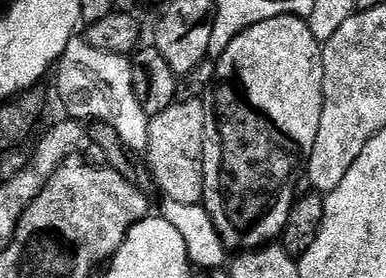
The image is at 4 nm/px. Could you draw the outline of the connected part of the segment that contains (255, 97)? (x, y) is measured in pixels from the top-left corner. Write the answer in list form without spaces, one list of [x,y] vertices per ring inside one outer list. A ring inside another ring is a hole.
[[[277,16],[268,18],[264,22],[256,22],[256,26],[248,26],[224,50],[222,56],[217,57],[216,83],[204,97],[206,106],[206,129],[204,130],[204,154],[202,155],[202,169],[204,170],[204,194],[201,205],[211,216],[216,230],[227,249],[249,250],[251,248],[265,248],[281,237],[284,222],[288,222],[288,210],[292,210],[296,199],[294,192],[294,175],[301,173],[310,163],[310,155],[316,146],[316,134],[320,134],[320,114],[324,110],[324,58],[322,57],[323,41],[312,34],[309,23],[301,16]]]

